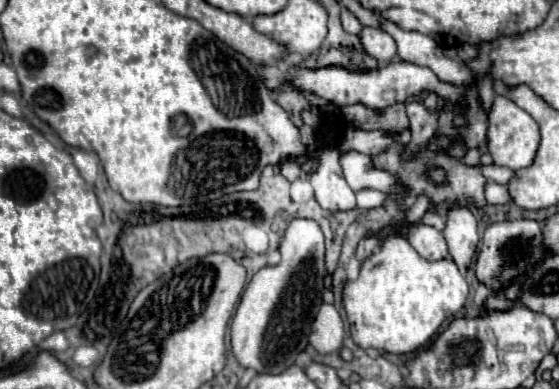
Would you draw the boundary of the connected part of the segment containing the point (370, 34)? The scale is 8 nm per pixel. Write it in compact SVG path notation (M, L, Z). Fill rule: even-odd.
M362 28L362 46L378 62L390 62L396 56L396 42L380 28Z

